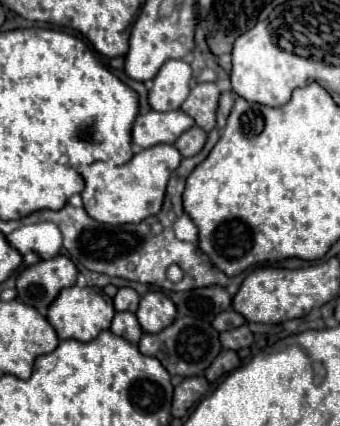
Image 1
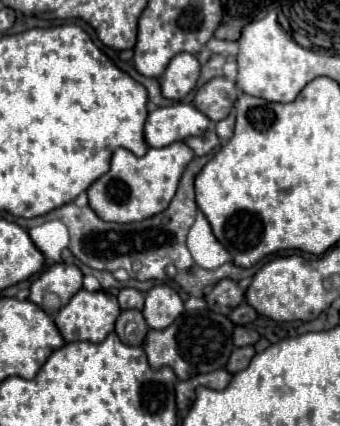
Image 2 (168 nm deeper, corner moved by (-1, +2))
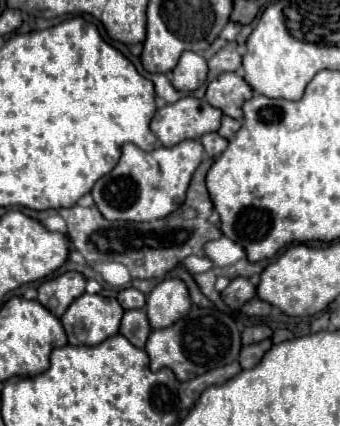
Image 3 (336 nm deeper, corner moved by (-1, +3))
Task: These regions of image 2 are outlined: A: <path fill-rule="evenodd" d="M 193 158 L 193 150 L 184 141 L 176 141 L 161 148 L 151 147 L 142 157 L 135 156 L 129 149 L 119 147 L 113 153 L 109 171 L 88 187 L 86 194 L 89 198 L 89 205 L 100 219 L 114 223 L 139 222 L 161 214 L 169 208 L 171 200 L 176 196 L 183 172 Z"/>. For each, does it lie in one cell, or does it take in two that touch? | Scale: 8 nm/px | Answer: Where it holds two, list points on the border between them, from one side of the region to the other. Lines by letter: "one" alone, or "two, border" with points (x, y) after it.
A: one

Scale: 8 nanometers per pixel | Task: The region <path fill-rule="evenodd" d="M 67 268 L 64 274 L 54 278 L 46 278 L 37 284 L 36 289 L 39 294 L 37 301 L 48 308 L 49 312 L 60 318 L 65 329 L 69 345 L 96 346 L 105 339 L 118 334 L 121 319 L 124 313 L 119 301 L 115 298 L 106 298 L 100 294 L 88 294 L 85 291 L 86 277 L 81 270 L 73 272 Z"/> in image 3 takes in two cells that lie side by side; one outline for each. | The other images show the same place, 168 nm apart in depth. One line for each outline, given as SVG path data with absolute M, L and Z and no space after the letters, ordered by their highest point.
M67 268L64 274L54 278L46 278L37 284L36 289L39 294L37 301L48 308L49 312L60 318L65 313L71 302L78 296L84 294L86 277L81 270L73 272Z
M85 292L71 302L60 321L69 345L96 346L118 334L123 313L115 298Z

